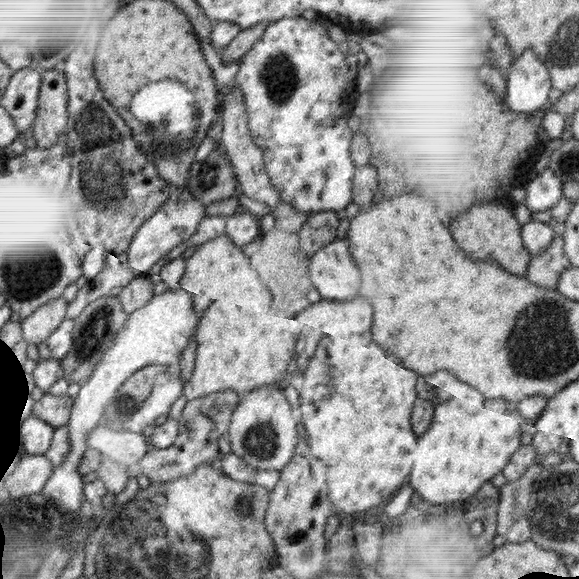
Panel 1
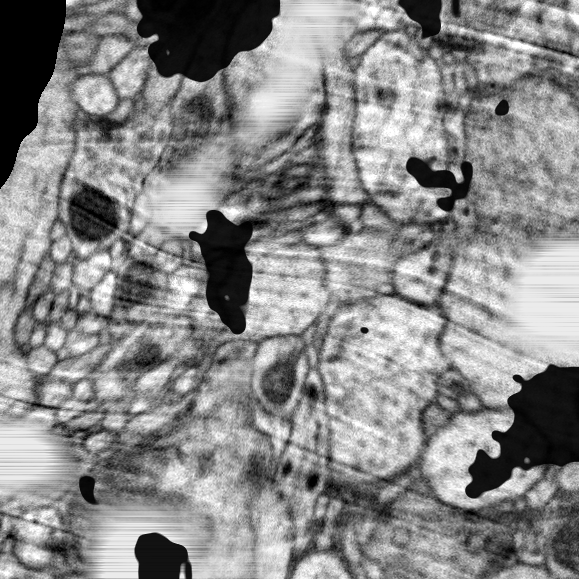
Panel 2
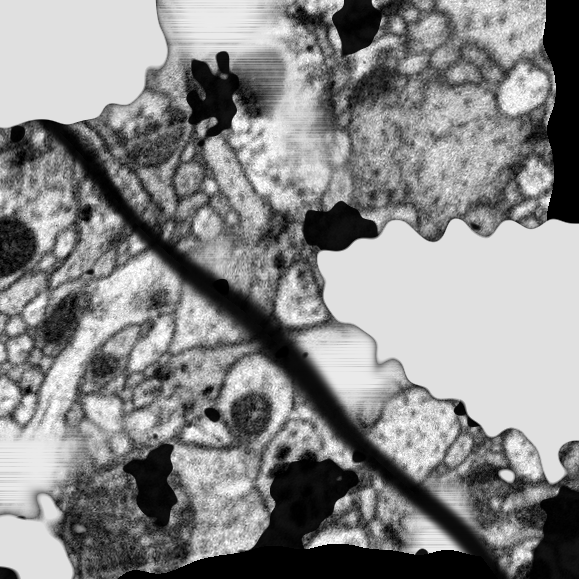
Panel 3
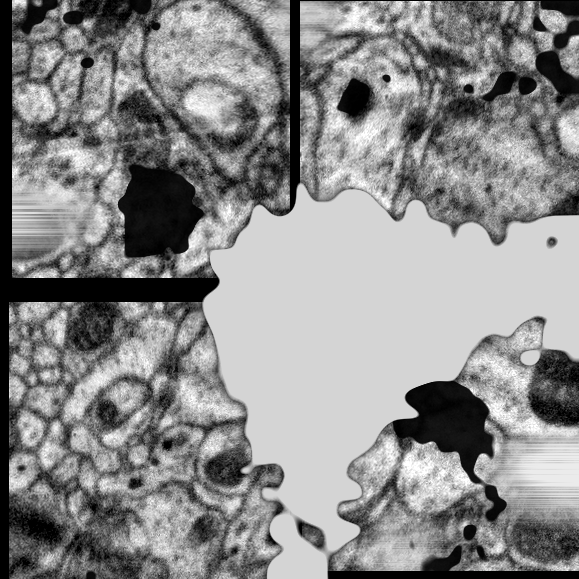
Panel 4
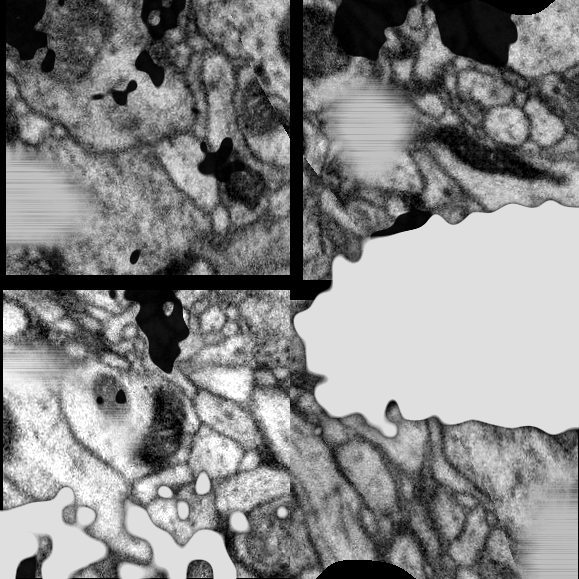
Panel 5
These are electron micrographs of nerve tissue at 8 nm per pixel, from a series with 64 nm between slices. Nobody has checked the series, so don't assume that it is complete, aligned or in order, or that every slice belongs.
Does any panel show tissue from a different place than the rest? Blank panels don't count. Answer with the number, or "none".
5

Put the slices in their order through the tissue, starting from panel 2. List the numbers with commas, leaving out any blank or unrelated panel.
2, 4, 1, 3

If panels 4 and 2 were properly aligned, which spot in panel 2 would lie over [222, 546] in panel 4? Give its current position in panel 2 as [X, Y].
[271, 491]

